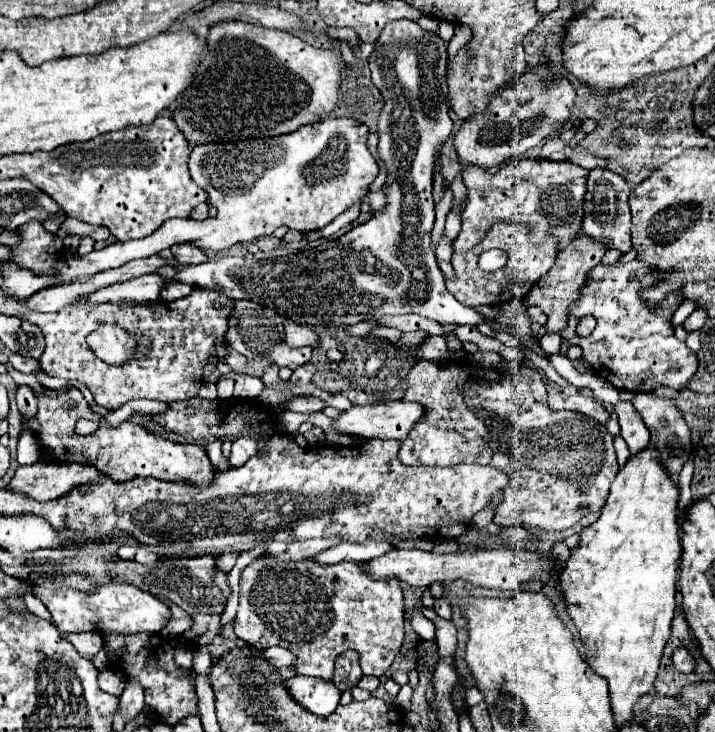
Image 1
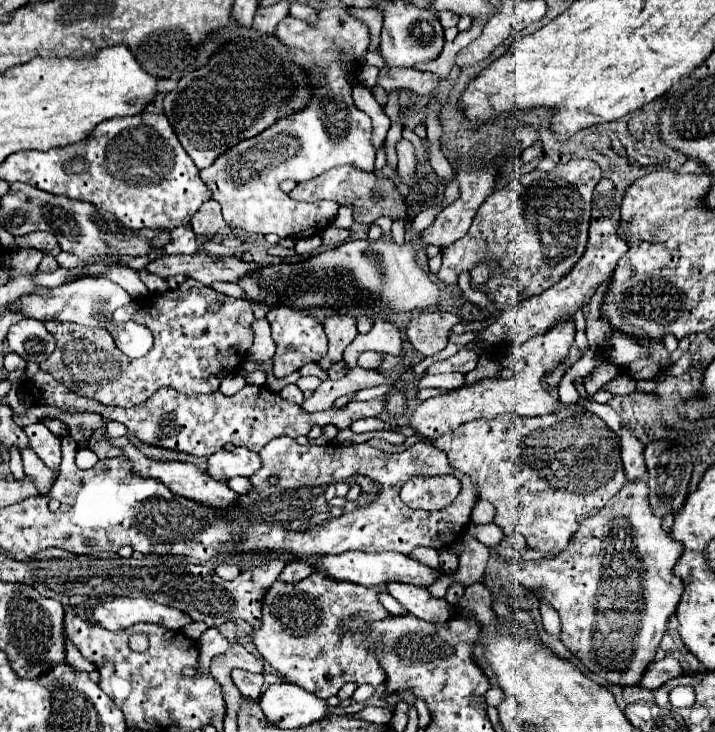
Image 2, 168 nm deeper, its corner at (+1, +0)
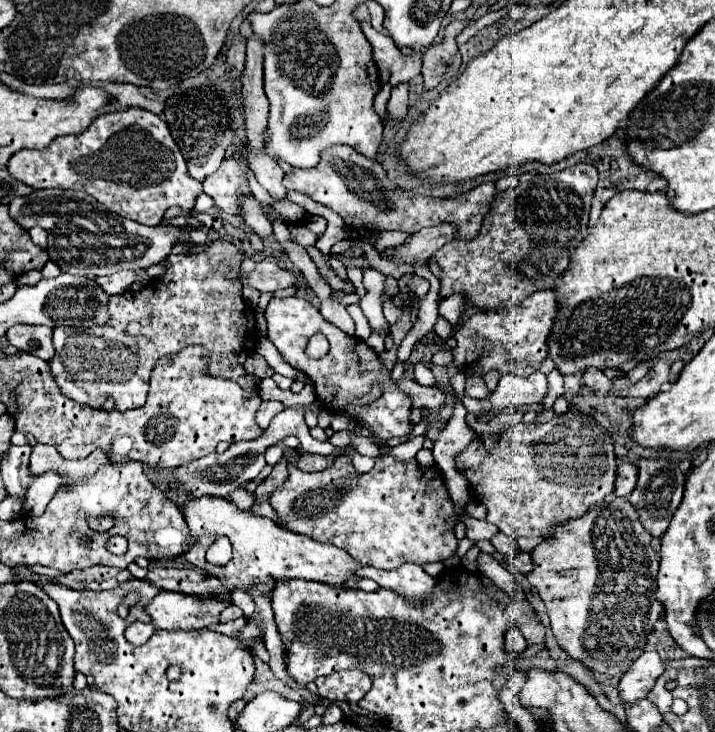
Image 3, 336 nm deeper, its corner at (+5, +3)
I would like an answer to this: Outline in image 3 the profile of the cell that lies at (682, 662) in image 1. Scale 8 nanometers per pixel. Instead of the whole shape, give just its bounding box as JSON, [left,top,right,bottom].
[619,652,665,704]

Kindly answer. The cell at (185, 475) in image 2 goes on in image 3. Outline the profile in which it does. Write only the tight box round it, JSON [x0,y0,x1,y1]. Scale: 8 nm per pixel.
[183,496,363,590]

